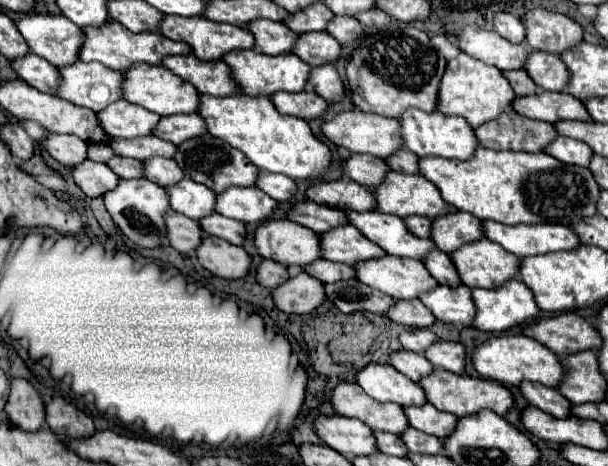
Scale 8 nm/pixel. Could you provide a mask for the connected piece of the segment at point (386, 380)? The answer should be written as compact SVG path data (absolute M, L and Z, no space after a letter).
M367 364L357 374L357 384L379 402L395 402L401 406L427 404L423 388L389 364Z

